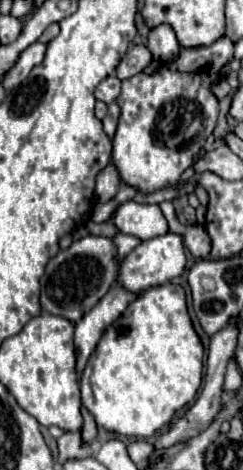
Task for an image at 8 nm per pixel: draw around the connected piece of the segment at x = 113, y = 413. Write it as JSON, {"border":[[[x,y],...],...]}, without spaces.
{"border":[[[164,283],[144,289],[126,307],[126,311],[106,329],[96,351],[92,353],[80,377],[82,405],[90,409],[98,427],[126,437],[148,439],[164,425],[168,425],[176,411],[180,411],[196,397],[202,383],[202,355],[204,349],[192,327],[182,285]]]}

